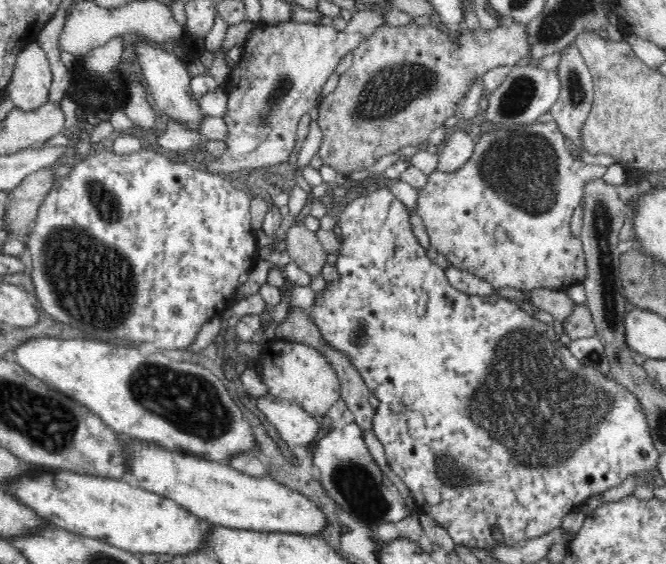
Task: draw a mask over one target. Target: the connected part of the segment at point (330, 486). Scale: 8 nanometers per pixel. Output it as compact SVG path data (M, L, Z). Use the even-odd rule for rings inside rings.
M358 423L336 424L330 434L316 442L313 461L321 472L320 485L330 498L363 524L376 528L383 522L397 523L410 514L400 490L385 477L368 452Z

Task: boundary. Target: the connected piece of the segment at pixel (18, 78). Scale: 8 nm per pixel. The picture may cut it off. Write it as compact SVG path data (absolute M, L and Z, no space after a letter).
M38 40L28 42L15 55L14 67L7 91L14 106L21 107L21 110L36 110L38 106L48 103L48 94L53 80L50 62L46 52L40 47Z

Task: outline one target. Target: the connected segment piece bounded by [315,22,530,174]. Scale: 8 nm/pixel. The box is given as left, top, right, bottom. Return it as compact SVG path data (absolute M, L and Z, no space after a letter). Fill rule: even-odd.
M515 22L500 23L491 30L479 27L475 33L460 27L455 37L431 25L412 23L395 27L384 24L377 27L372 36L363 39L352 50L352 65L340 76L336 89L326 94L315 113L319 132L324 134L322 148L318 146L316 151L322 156L324 164L332 166L339 173L349 174L354 170L369 169L382 156L398 152L404 146L416 146L428 141L430 132L450 116L456 115L458 104L486 72L497 66L510 68L528 58L530 43L526 26Z

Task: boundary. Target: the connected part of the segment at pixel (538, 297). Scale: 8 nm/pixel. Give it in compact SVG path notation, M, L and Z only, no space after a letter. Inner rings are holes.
M536 288L536 290L525 291L525 293L531 298L531 303L529 303L531 305L527 305L530 310L545 310L561 323L574 312L574 302L565 290Z

